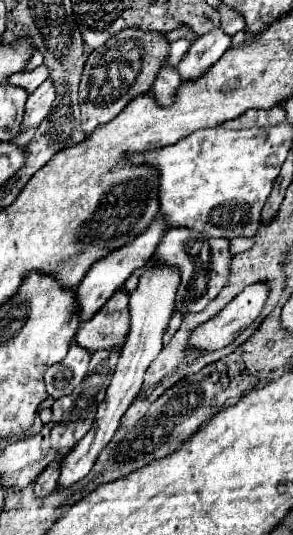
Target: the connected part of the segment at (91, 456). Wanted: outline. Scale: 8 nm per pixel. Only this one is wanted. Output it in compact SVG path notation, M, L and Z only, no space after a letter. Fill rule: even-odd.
M149 259L141 267L139 285L129 297L131 299L129 301L131 329L129 329L125 347L121 351L117 369L111 377L111 385L107 387L107 395L95 411L93 427L85 433L85 437L81 441L77 441L77 447L73 449L73 453L69 453L61 461L61 475L59 475L57 487L69 487L69 485L77 483L79 479L83 479L91 471L91 467L93 467L97 455L101 453L101 449L105 447L105 443L109 443L113 433L118 430L127 407L131 405L131 401L137 397L137 393L141 389L145 369L151 365L151 361L159 355L159 351L163 347L163 333L169 325L171 315L175 313L175 295L177 295L179 283L181 283L181 271L177 271L177 267L169 267L165 263L155 263L153 259Z

